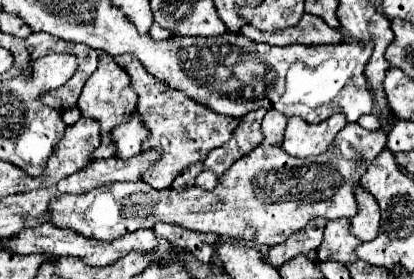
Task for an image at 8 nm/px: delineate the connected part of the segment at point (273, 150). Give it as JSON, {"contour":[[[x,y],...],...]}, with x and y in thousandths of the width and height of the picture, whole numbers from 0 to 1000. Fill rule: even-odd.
{"contour":[[[667,394],[643,401],[638,437],[633,437],[638,509],[618,538],[609,538],[599,559],[565,581],[560,602],[527,645],[527,667],[512,688],[498,688],[483,667],[464,667],[444,688],[425,688],[415,674],[372,681],[367,667],[353,667],[353,652],[343,645],[271,652],[256,667],[227,674],[217,688],[150,695],[145,710],[130,710],[130,724],[121,724],[121,803],[135,817],[179,824],[198,846],[217,846],[237,860],[275,860],[285,846],[300,846],[304,832],[372,817],[382,796],[406,796],[406,803],[430,803],[469,832],[522,832],[531,846],[565,853],[565,860],[594,860],[628,882],[662,882],[662,875],[681,875],[700,839],[729,824],[749,789],[768,774],[787,789],[850,781],[860,767],[855,652],[865,659],[870,624],[884,609],[884,595],[932,530],[932,473],[928,466],[889,473],[865,444],[836,444],[836,459],[816,473],[792,545],[773,559],[749,559],[749,566],[705,566],[679,523],[693,434],[691,416],[671,409]]]}

